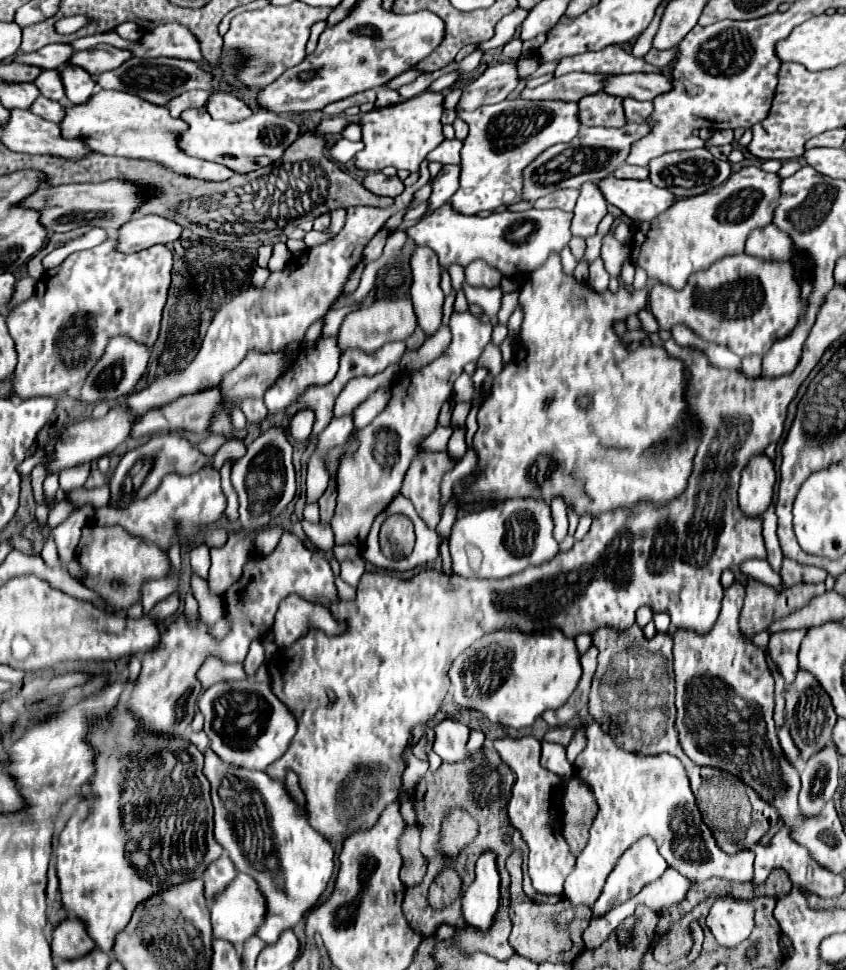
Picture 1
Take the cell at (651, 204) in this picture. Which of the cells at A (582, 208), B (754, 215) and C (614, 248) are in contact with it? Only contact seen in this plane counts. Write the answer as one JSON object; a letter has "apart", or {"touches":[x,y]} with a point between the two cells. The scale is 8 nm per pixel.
{"A":{"touches":[601,193]},"B":{"touches":[660,213]},"C":"apart"}

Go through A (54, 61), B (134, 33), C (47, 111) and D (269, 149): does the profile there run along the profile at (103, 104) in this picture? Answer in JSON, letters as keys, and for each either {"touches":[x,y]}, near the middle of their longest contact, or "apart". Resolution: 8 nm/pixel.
{"A":"apart","B":"apart","C":{"touches":[64,113]},"D":{"touches":[197,157]}}

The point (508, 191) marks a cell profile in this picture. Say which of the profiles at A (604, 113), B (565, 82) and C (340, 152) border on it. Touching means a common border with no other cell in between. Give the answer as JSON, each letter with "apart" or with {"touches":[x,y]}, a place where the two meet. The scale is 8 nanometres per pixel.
{"A":{"touches":[576,115]},"B":{"touches":[548,99]},"C":"apart"}

